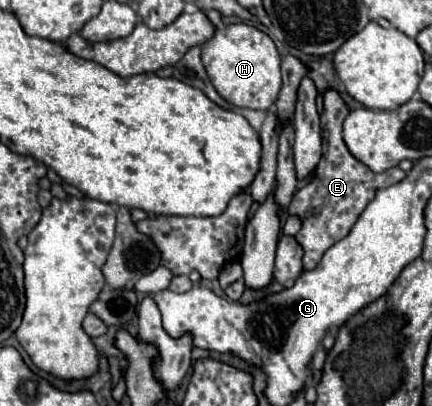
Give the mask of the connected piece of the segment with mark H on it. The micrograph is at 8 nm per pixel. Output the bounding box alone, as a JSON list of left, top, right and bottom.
[201,24,281,110]

